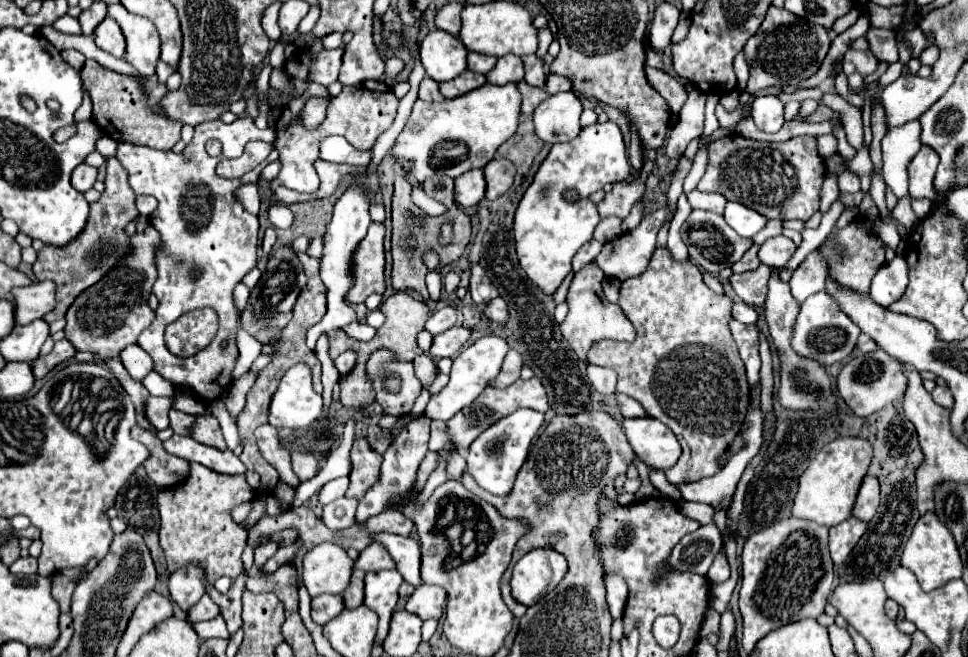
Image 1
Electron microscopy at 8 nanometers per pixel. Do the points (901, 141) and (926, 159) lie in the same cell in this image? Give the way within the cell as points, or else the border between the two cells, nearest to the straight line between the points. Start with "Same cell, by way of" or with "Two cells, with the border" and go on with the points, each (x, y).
Two cells, with the border (909, 197), (909, 176), (907, 167), (908, 164), (912, 161), (912, 158), (914, 158), (914, 156), (916, 156), (916, 154), (922, 149), (923, 145)

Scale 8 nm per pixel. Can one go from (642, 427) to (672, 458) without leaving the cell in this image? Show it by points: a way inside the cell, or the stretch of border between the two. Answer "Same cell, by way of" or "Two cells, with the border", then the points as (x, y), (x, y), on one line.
Same cell, by way of (663, 455)

